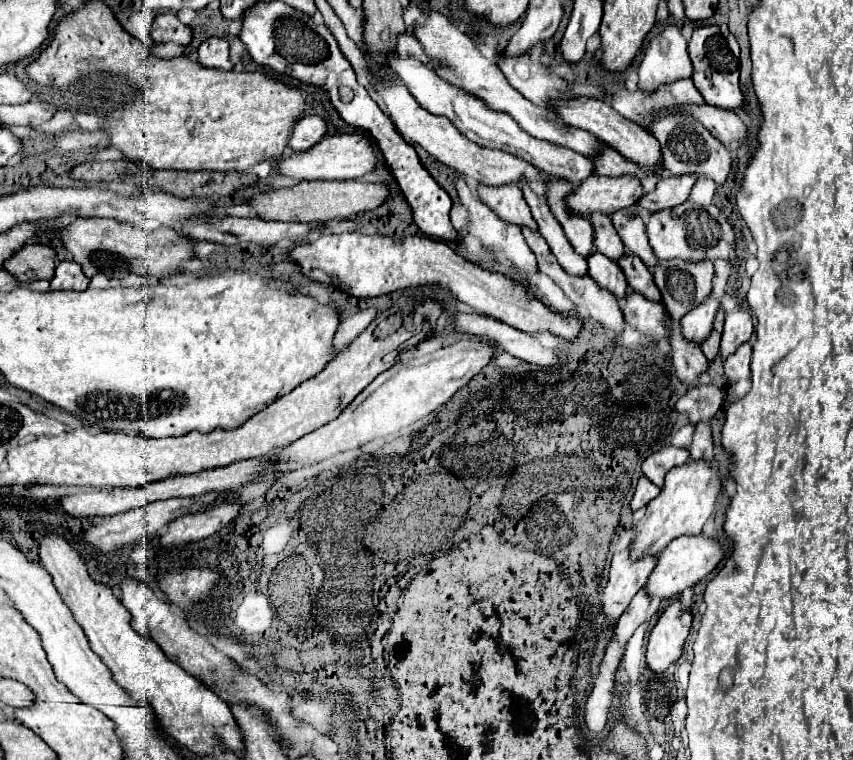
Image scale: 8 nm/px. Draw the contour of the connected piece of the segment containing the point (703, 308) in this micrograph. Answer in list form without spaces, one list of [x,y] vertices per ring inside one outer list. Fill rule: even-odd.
[[[711,293],[703,303],[699,303],[697,307],[693,307],[693,309],[681,319],[683,335],[685,335],[689,341],[703,343],[703,339],[711,333],[717,307],[719,307],[719,301],[715,299],[713,293]]]

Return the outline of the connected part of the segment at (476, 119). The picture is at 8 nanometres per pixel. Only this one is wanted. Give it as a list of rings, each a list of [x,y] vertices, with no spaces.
[[[393,51],[387,57],[387,67],[401,77],[401,81],[407,85],[409,93],[417,99],[417,103],[421,107],[425,107],[433,115],[447,117],[467,139],[479,143],[481,147],[501,149],[501,151],[507,151],[511,155],[519,155],[519,159],[527,159],[527,163],[531,163],[533,167],[539,167],[539,171],[543,171],[543,175],[563,177],[563,179],[567,179],[571,183],[583,181],[589,175],[593,175],[593,167],[591,167],[593,163],[591,163],[591,159],[587,159],[585,155],[579,155],[579,153],[575,153],[575,151],[571,151],[567,147],[559,147],[559,145],[553,145],[549,141],[533,139],[509,115],[493,111],[483,101],[479,101],[477,97],[467,95],[459,87],[449,85],[447,81],[443,81],[441,77],[437,77],[425,63],[413,59],[413,57],[401,59],[397,55],[397,51]]]

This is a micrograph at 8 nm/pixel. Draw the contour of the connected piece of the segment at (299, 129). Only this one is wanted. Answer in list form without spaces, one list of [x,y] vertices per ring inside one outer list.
[[[307,115],[307,117],[303,117],[303,121],[299,119],[297,123],[299,125],[295,125],[295,129],[291,133],[291,141],[289,141],[289,147],[293,151],[311,149],[313,143],[319,143],[329,131],[325,119],[321,119],[319,115]]]

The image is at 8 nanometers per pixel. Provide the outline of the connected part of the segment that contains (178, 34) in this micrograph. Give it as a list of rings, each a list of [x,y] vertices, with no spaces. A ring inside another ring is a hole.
[[[163,13],[153,21],[151,27],[151,37],[155,43],[179,43],[179,45],[189,45],[191,43],[191,27],[183,25],[175,13]]]

